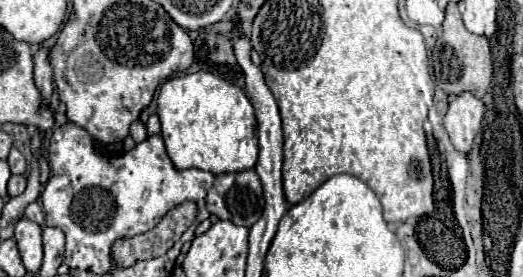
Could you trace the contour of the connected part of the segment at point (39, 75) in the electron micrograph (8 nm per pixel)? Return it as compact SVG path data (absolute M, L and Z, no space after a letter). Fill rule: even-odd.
M36 48L36 54L34 54L34 82L42 94L42 106L50 106L52 68L48 62L48 52L42 48Z

